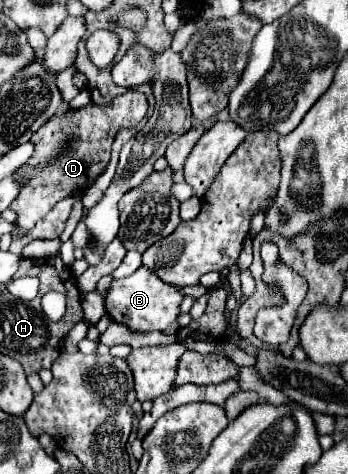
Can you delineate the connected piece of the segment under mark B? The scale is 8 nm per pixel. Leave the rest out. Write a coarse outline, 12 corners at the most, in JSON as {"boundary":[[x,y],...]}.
{"boundary":[[140,267],[114,279],[106,313],[136,333],[178,331],[180,287]]}

